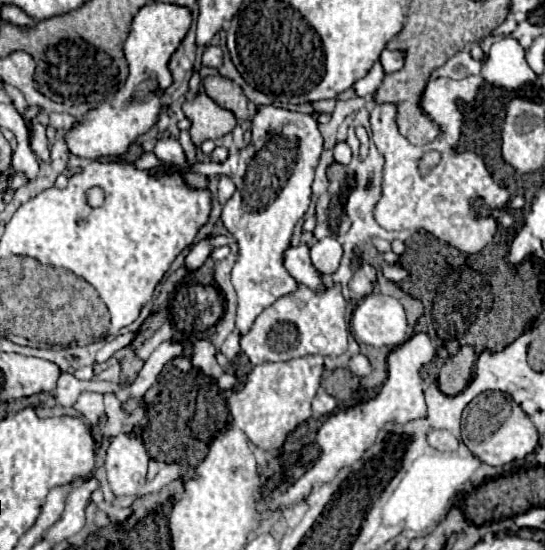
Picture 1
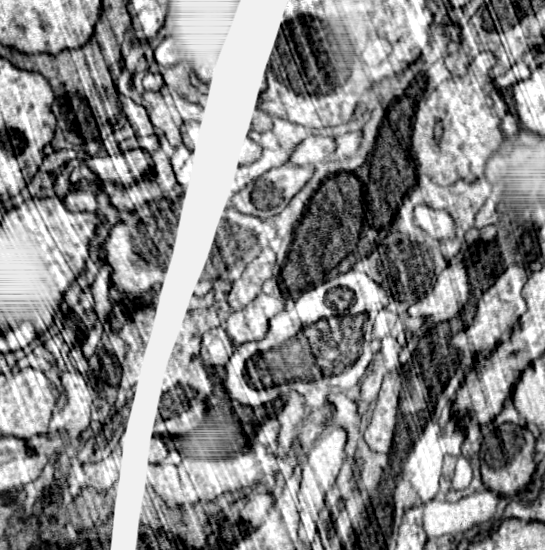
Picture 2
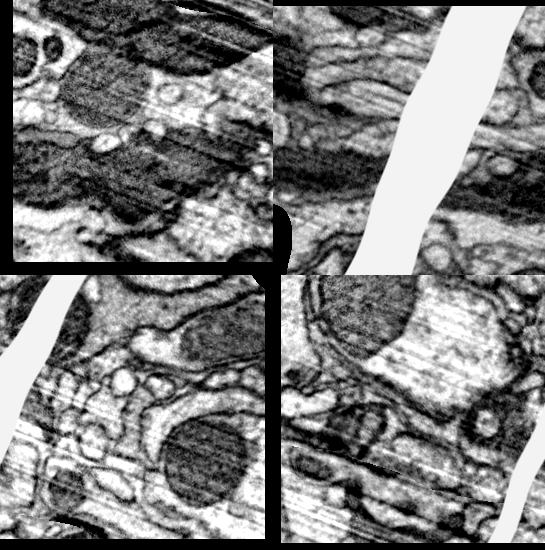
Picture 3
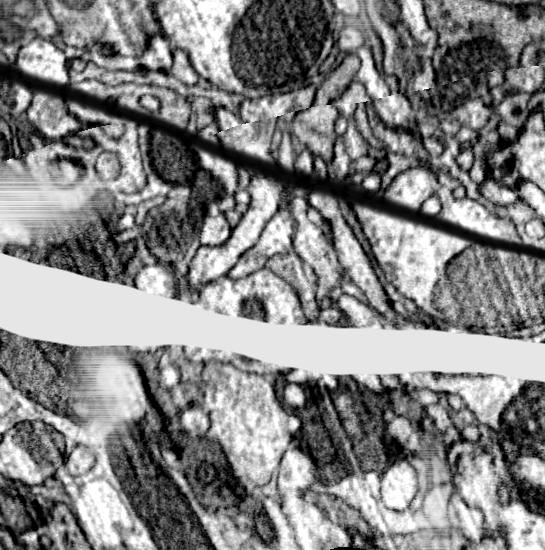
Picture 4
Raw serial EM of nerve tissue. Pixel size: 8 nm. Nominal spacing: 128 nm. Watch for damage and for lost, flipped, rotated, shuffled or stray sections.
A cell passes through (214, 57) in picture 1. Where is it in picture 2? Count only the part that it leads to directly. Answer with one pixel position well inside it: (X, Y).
(172, 50)

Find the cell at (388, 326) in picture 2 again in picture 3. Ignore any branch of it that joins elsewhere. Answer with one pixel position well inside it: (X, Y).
(47, 91)

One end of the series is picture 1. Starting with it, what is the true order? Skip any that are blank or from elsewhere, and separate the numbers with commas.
1, 4, 3, 2

